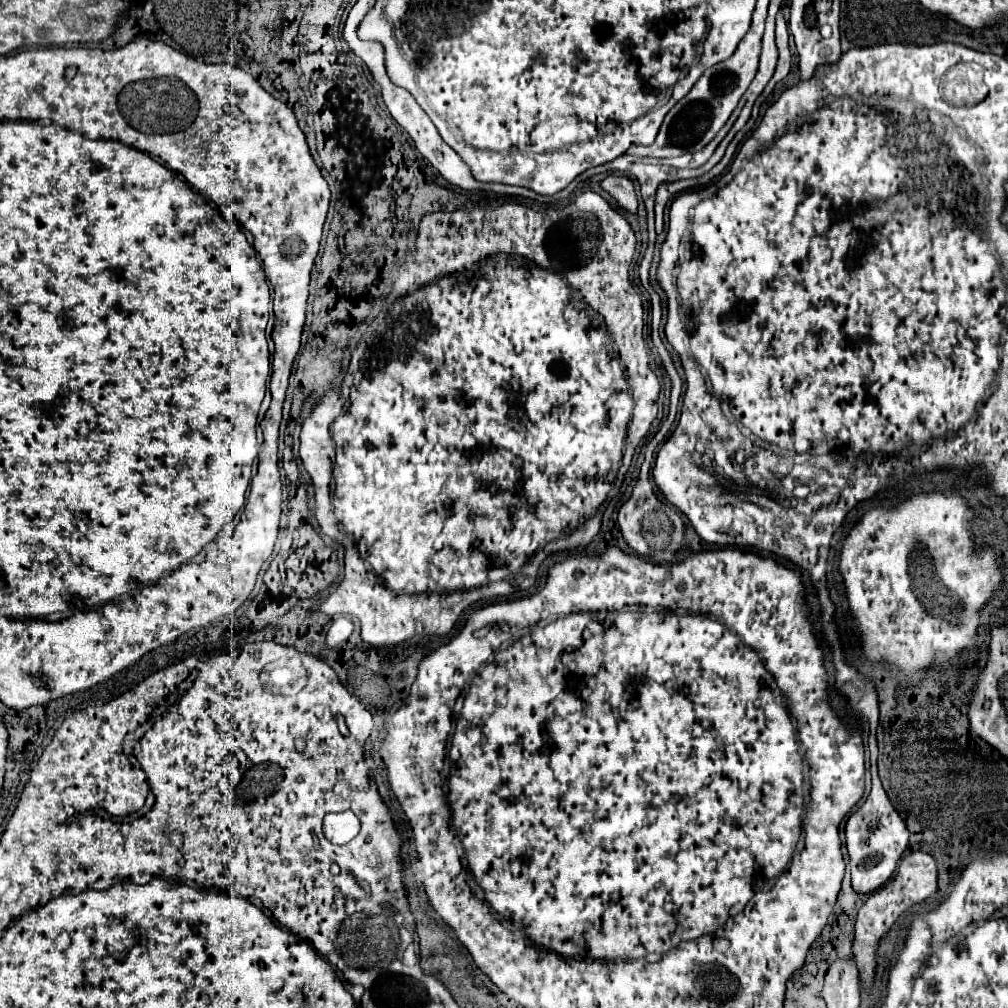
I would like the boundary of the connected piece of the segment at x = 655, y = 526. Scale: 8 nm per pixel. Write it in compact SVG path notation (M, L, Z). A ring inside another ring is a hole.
M648 242L645 257L643 257L639 265L639 277L641 285L643 285L643 287L647 289L647 293L651 295L651 309L653 309L653 321L651 321L651 339L653 339L653 345L655 345L655 347L657 347L657 351L659 351L659 357L661 357L661 363L663 363L663 367L665 367L665 371L669 373L669 379L671 379L669 413L667 419L662 424L661 429L655 433L655 437L649 440L646 445L645 459L641 465L637 484L635 487L633 487L633 493L631 493L631 497L629 497L629 499L623 503L623 507L620 507L619 509L619 525L621 525L621 533L623 533L625 541L629 543L629 547L631 547L635 553L639 553L641 557L645 557L645 559L651 559L651 561L655 561L655 563L673 563L673 561L675 561L675 557L677 557L677 551L679 551L679 547L681 547L681 543L683 543L683 537L685 537L685 525L683 525L683 521L681 521L681 515L679 515L679 511L677 511L675 507L671 507L671 505L665 505L663 501L659 501L659 499L657 499L657 495L655 495L655 491L653 491L653 479L651 479L651 471L656 450L659 448L661 443L664 442L664 439L671 430L676 419L678 406L680 404L680 399L683 392L683 381L681 377L679 377L679 373L677 373L677 369L675 369L673 361L671 361L671 355L669 355L669 351L665 349L665 345L663 345L663 343L661 343L661 339L659 339L659 323L661 323L661 301L659 301L657 293L653 291L653 287L649 285L649 270L653 260L654 251L655 243L653 243L653 245L649 245Z

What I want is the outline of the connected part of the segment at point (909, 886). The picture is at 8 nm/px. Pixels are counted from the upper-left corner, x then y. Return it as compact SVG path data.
M915 851L915 853L907 853L899 861L895 875L889 879L889 883L885 883L885 887L881 887L879 891L869 895L869 899L859 909L857 923L855 923L855 939L853 939L853 961L859 969L861 987L865 987L865 989L873 987L875 969L877 969L875 951L877 951L879 939L885 933L889 933L889 929L895 925L895 921L905 911L909 911L913 905L919 905L923 899L927 899L935 891L937 891L937 863L929 853Z

